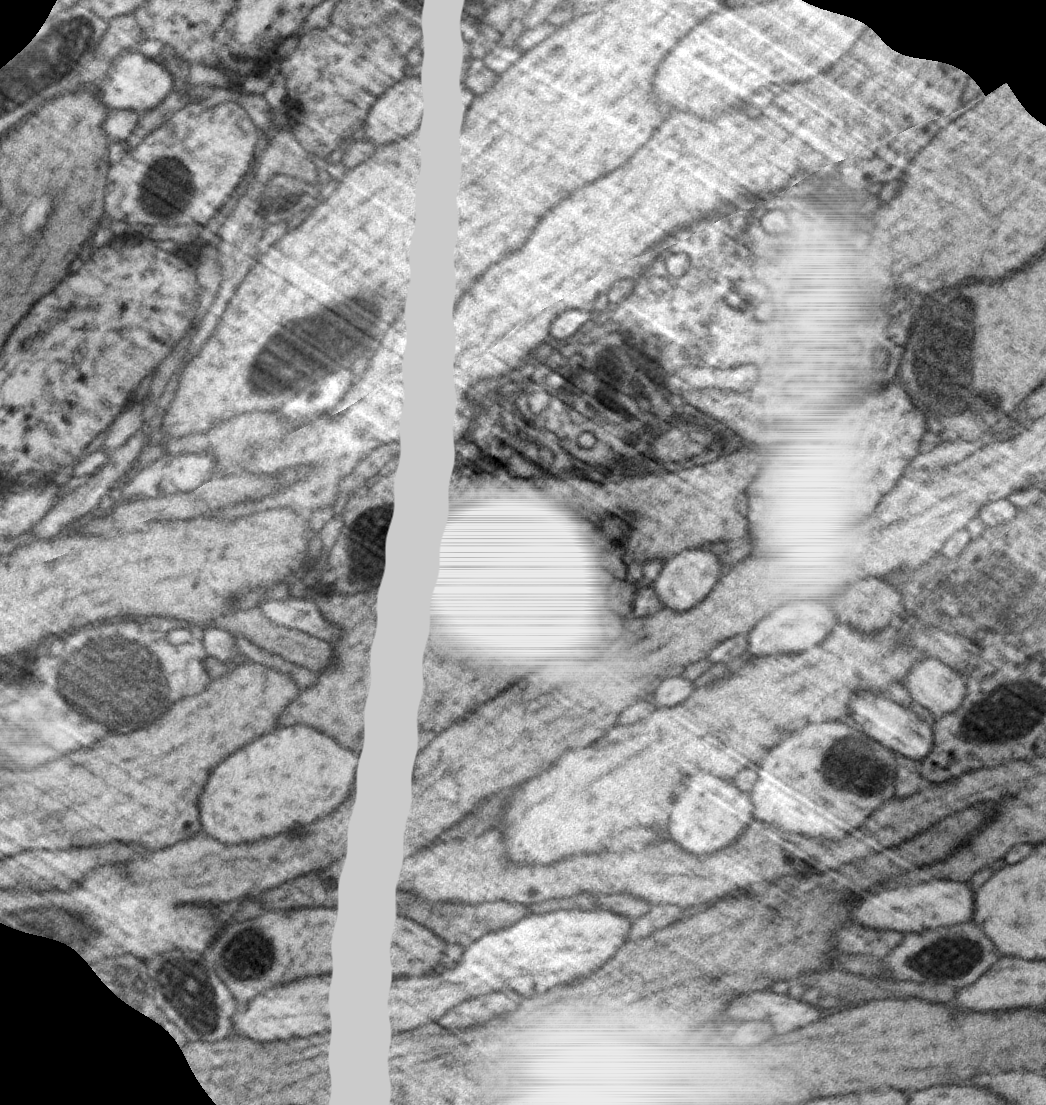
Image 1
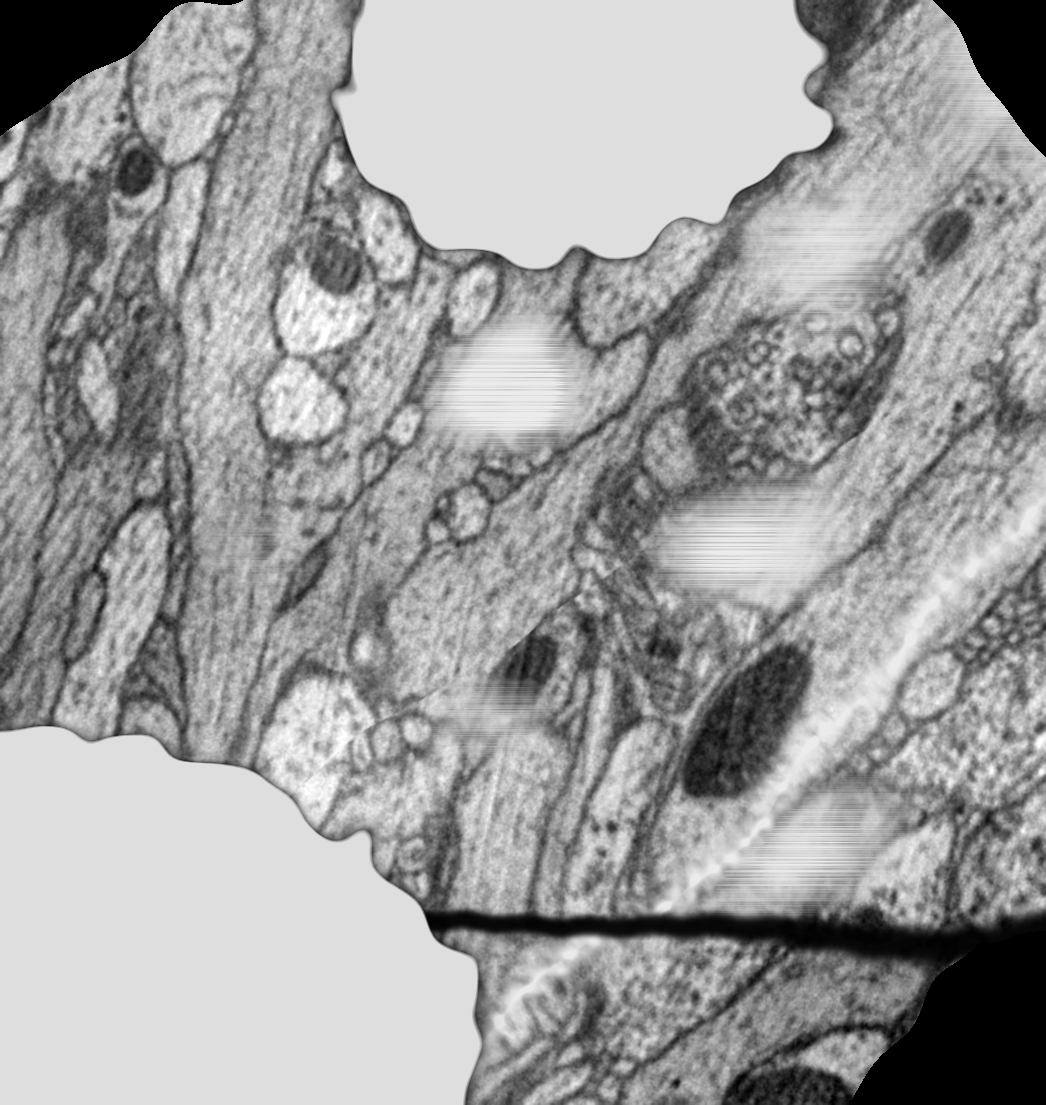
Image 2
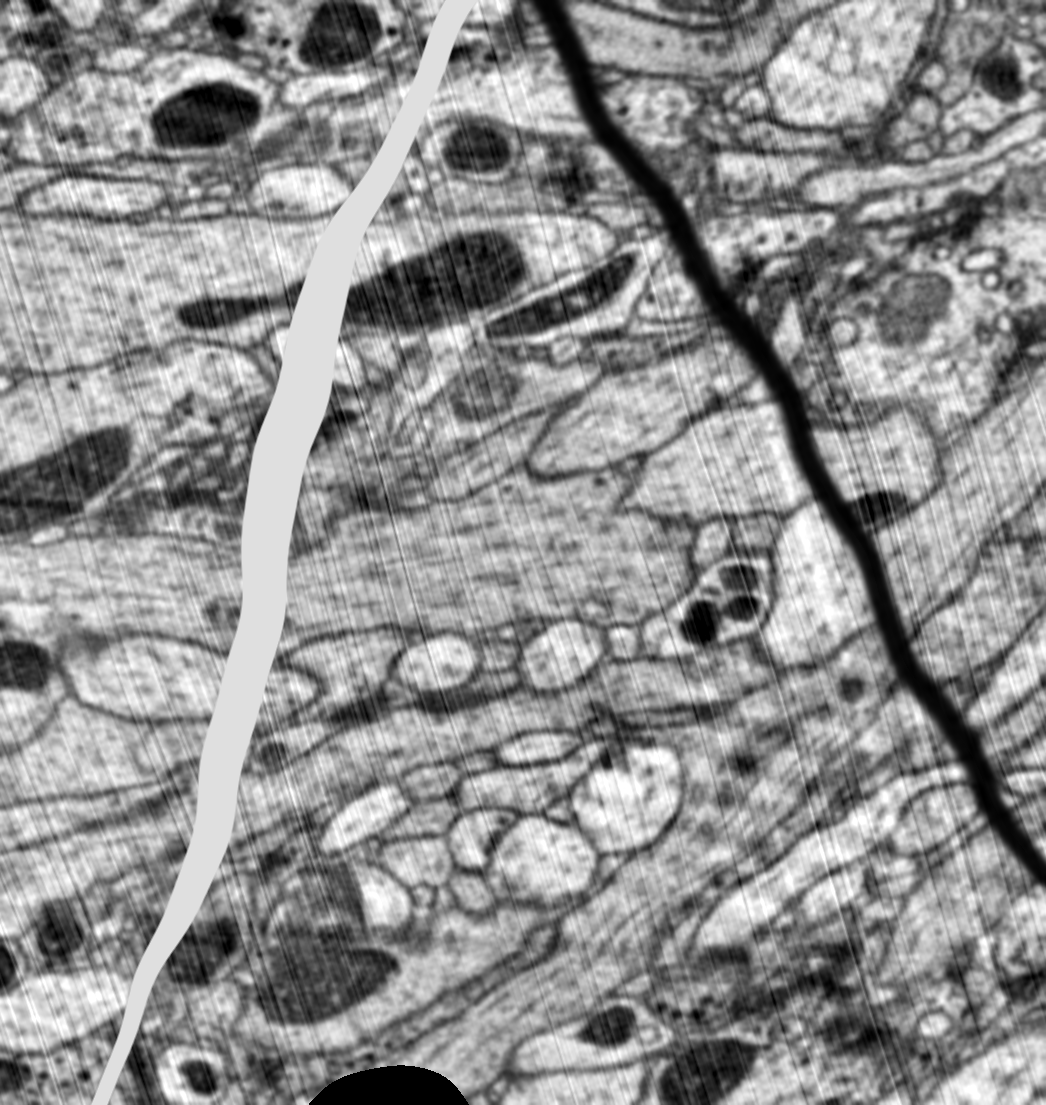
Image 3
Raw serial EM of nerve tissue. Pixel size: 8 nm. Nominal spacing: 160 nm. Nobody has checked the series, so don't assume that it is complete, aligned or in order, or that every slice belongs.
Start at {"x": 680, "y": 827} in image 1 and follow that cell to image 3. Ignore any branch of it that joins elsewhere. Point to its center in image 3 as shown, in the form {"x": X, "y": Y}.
{"x": 630, "y": 798}

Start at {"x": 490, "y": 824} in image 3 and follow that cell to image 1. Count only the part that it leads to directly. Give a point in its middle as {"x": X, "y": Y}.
{"x": 893, "y": 727}

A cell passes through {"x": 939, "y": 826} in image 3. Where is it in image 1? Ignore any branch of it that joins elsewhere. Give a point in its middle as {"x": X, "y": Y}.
{"x": 483, "y": 1008}

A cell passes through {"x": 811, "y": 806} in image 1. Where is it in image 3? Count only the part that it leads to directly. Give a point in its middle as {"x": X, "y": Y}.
{"x": 539, "y": 859}

